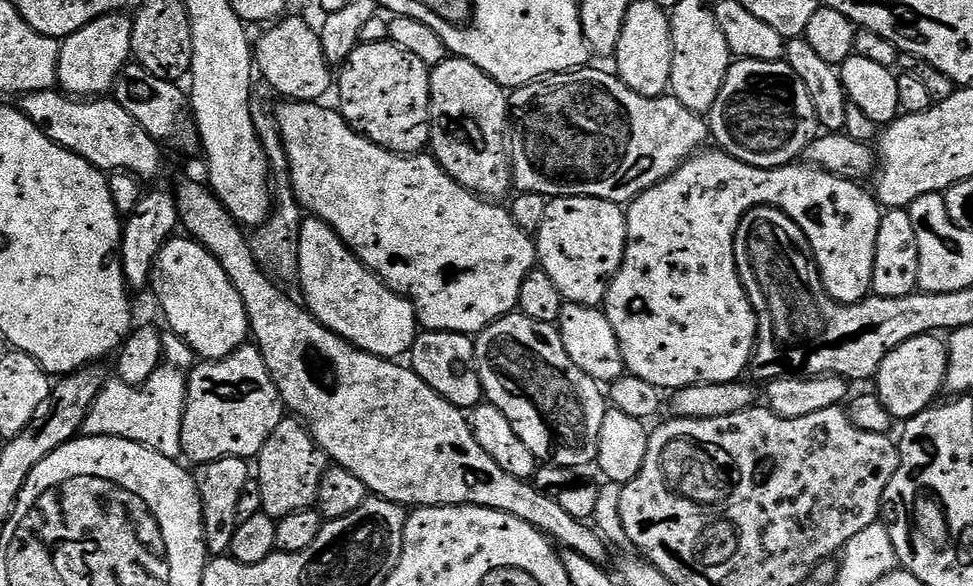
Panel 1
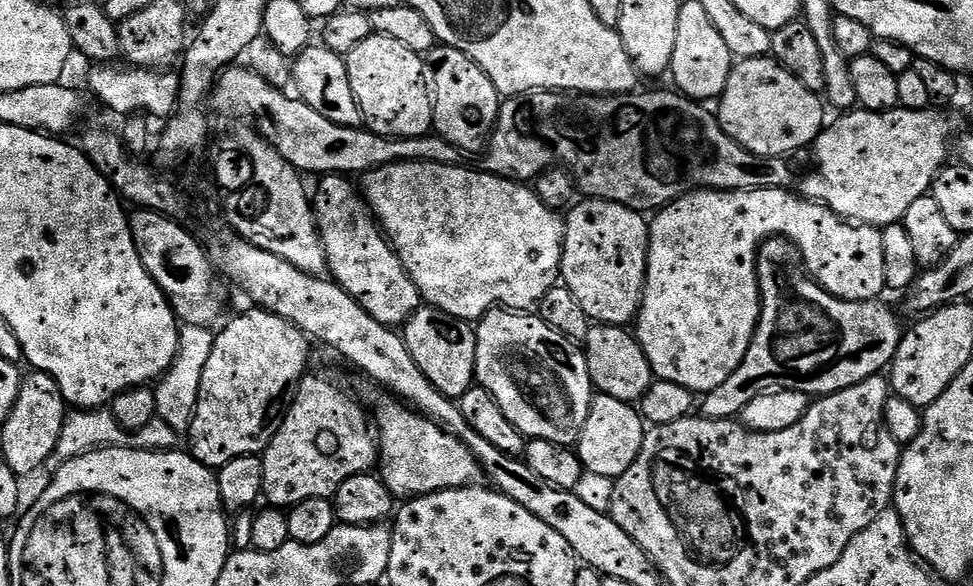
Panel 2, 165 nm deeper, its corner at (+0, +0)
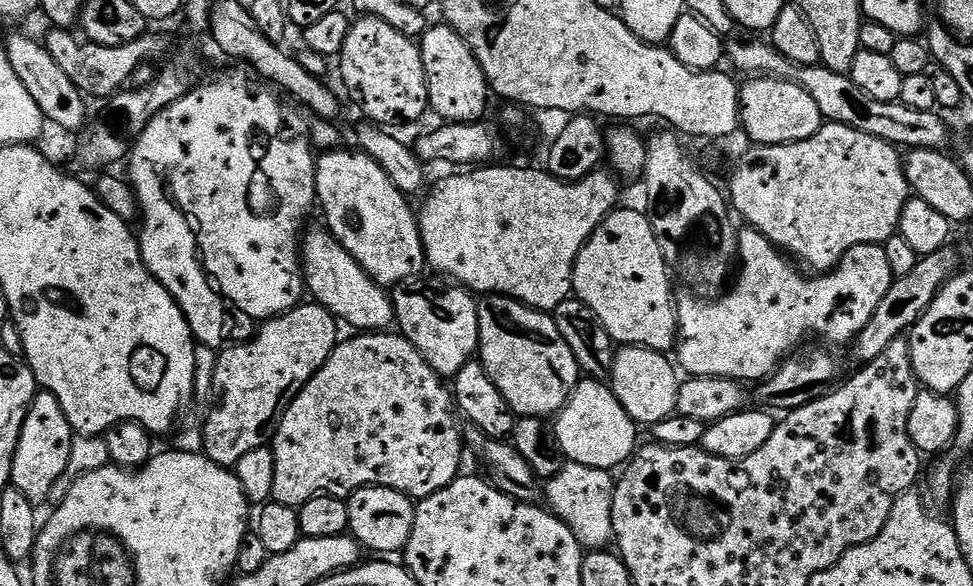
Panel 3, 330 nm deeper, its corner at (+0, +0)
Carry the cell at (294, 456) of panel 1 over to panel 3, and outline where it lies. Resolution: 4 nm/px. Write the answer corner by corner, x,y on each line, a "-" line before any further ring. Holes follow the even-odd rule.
377,330
371,334
353,335
356,336
353,338
353,340
341,339
339,343
337,343
335,350
330,354
328,361
314,373
314,375
310,378
310,382
306,382
306,386
303,388
303,390
301,390
301,392
289,402
288,409
284,411
284,417
282,417
280,420
280,425
276,427
276,435
270,444
272,453
274,454
274,490
272,491
272,500
275,501
275,503
285,504
291,508
299,509
301,504
305,504
305,502
310,498
314,498
315,496
319,496
321,494
325,496
347,498
351,496
353,492
358,491
359,488
371,488
373,486
377,488
393,488
399,492
405,492
407,496
412,497
413,501
419,502
426,499
430,494
434,494
438,490
442,490
451,480
455,480
457,476
461,475
462,468
460,468
460,459
463,458
464,452
466,453
466,440
462,435
462,428
460,432
461,421
458,419
457,413
454,411
453,393
450,391
449,385
448,388
446,385
444,385
447,383
445,383
442,377
440,377
440,375
438,375
438,373
429,366
429,364
426,362
426,358
422,358
422,354
418,354
418,350
412,345
412,343
410,343
410,341
407,340
405,336
399,334
393,334
393,336
391,336
390,333
391,331
388,330

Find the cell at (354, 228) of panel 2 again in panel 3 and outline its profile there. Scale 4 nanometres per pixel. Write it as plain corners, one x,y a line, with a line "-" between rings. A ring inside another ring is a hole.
341,146
335,150
328,150
316,161
316,198
319,211
324,211
328,219
327,231
332,233
346,251
356,259
370,274
374,283
379,284
385,290
391,290
404,280
411,280
419,277
420,272
426,268
426,257
424,255
424,238
422,235
422,224
412,213
408,205
409,197
390,182
386,170
374,162
363,150
351,152
347,146

